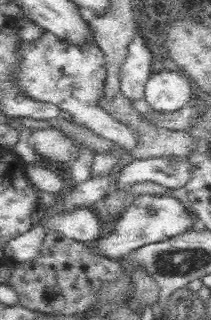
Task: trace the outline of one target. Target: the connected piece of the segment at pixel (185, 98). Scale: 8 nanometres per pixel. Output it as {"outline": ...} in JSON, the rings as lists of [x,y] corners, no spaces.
{"outline":[[[160,70],[148,77],[143,98],[150,110],[171,112],[195,102],[188,76],[181,70]]]}

